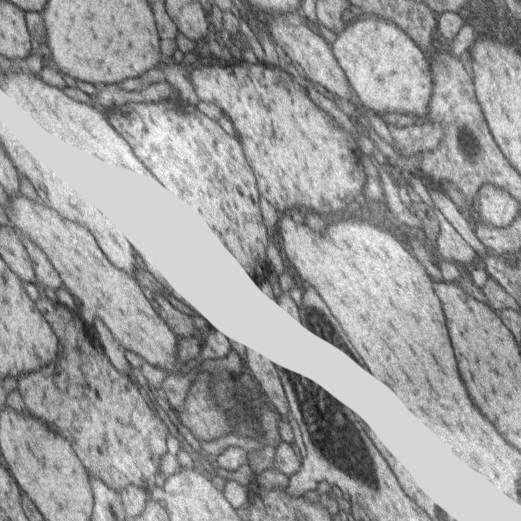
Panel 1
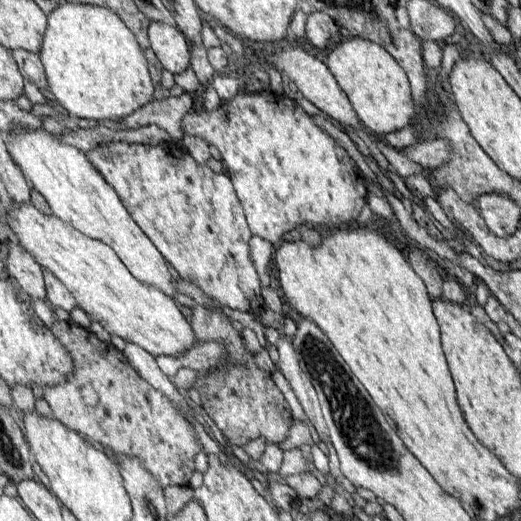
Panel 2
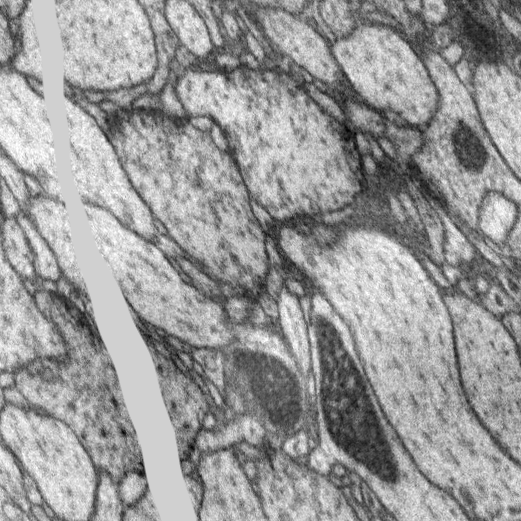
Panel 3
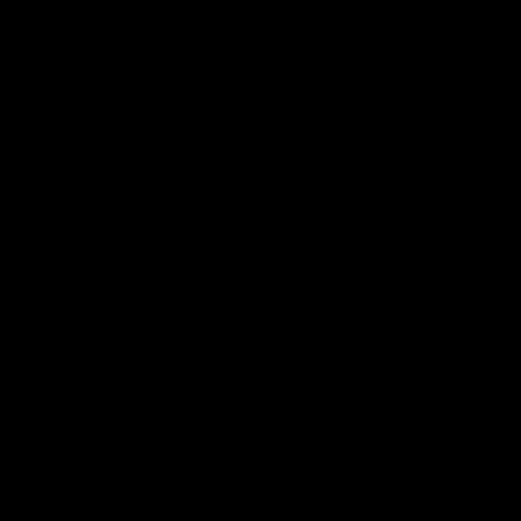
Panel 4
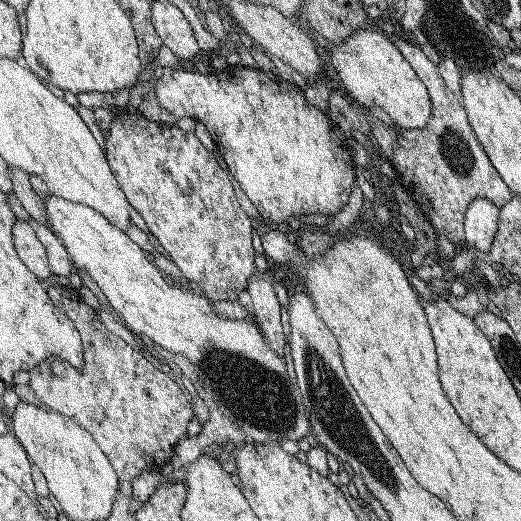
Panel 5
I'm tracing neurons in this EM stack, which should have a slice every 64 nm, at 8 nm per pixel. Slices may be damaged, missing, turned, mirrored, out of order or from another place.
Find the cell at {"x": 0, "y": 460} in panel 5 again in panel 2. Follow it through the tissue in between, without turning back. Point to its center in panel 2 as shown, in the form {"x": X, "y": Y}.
{"x": 40, "y": 500}

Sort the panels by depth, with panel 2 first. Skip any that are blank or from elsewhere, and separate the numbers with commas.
2, 1, 3, 5

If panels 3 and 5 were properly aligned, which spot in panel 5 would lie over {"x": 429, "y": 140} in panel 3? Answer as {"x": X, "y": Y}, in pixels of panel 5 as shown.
{"x": 420, "y": 142}

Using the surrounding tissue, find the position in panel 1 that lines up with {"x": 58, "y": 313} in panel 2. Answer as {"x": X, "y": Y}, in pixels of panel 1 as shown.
{"x": 42, "y": 293}

